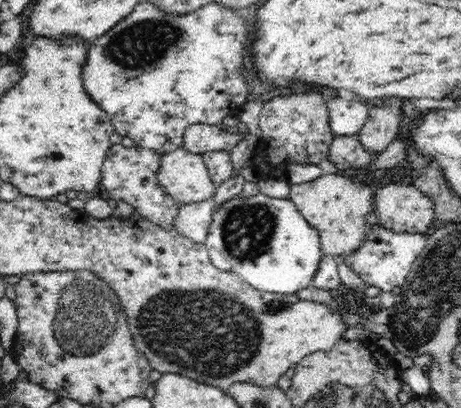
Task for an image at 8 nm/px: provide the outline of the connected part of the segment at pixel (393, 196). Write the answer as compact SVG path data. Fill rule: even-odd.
M409 181L378 187L374 193L378 224L392 232L423 233L434 221L434 201Z

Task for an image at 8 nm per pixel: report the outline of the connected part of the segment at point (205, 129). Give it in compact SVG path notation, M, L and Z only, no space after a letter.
M190 124L184 131L181 146L194 154L210 151L230 152L238 142L245 139L241 133L230 134L224 131L221 125Z

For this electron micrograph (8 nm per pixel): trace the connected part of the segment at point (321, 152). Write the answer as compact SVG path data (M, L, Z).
M307 90L266 100L259 113L259 128L262 133L259 141L262 140L266 144L264 150L266 150L270 164L315 164L322 166L327 161L330 144L335 138L332 127L328 123L328 109L322 93L308 92Z

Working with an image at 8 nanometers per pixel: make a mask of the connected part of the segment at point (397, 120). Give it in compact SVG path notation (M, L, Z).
M389 99L372 104L366 124L357 135L361 148L368 154L380 154L397 138L404 113L404 107L392 104Z

